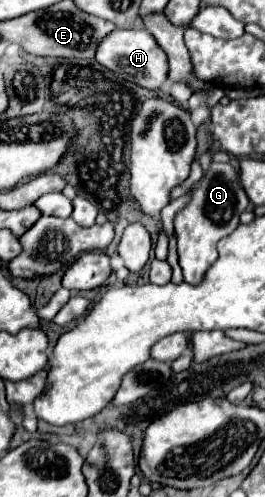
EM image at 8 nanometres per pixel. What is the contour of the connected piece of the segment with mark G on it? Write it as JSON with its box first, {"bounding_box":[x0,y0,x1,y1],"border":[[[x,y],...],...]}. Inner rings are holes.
{"bounding_box":[174,161,248,285],"border":[[[212,161],[206,175],[192,191],[192,197],[186,203],[186,207],[182,207],[174,217],[180,267],[184,271],[186,283],[196,285],[204,277],[206,269],[218,259],[216,243],[222,237],[230,235],[240,225],[240,213],[244,213],[246,207],[248,207],[248,197],[240,187],[238,171],[230,163]]]}

